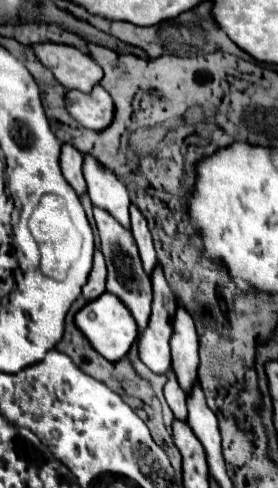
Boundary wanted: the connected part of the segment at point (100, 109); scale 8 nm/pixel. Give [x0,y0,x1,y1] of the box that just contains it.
[66,84,114,130]

